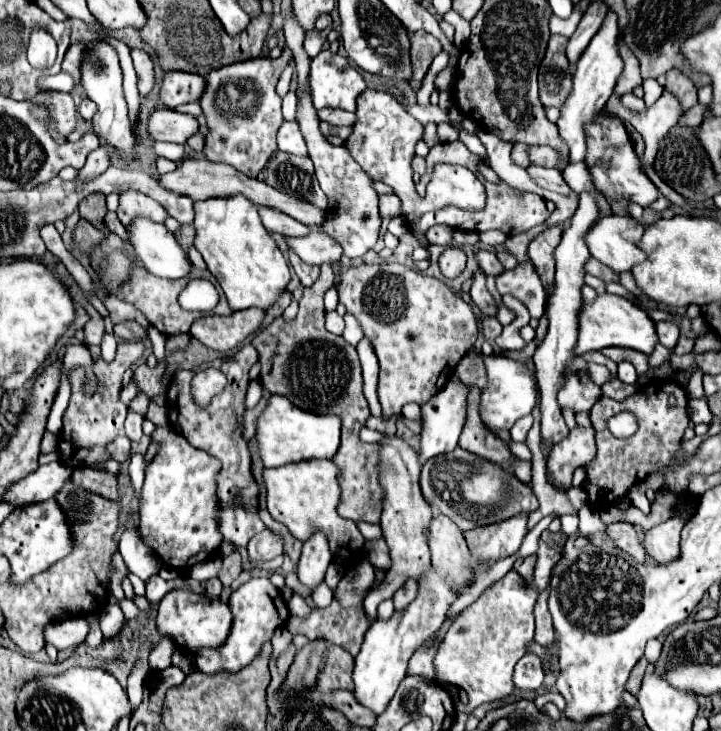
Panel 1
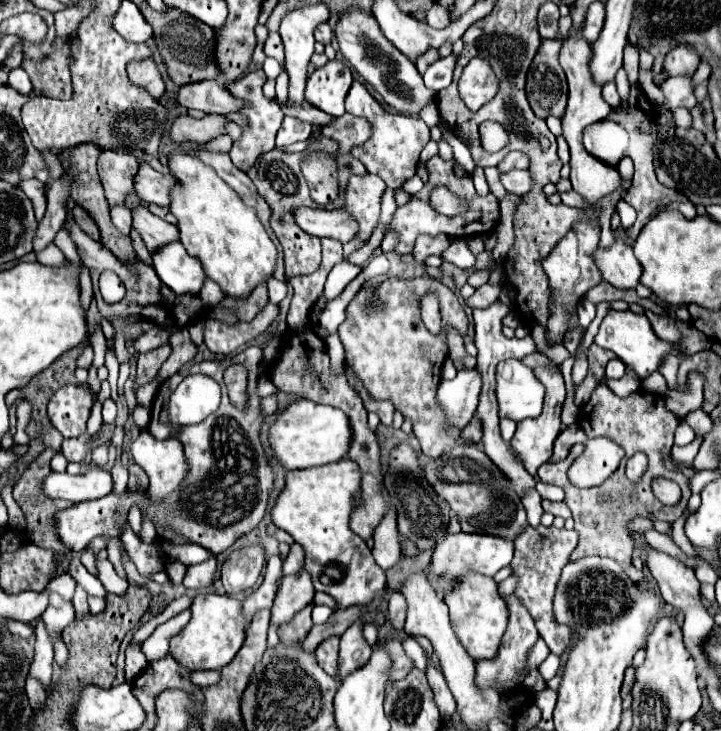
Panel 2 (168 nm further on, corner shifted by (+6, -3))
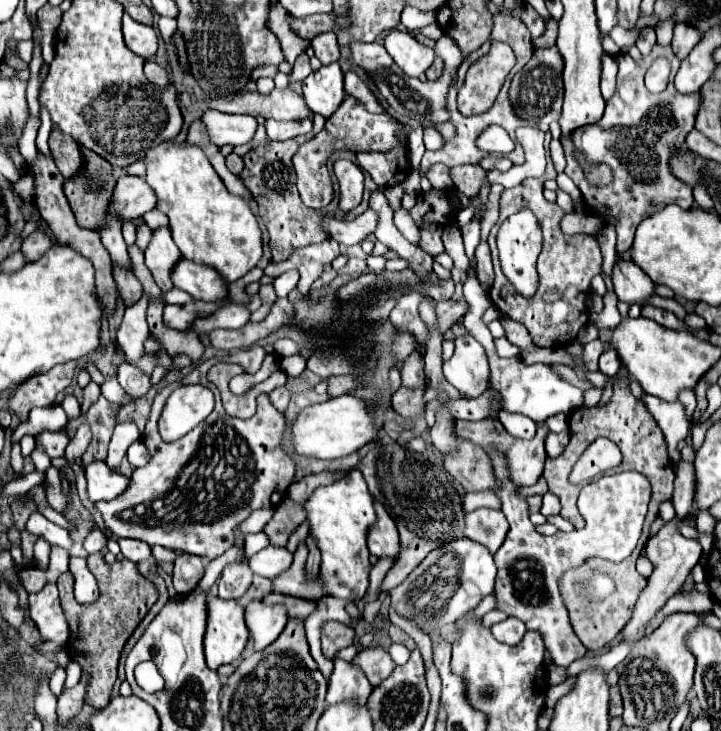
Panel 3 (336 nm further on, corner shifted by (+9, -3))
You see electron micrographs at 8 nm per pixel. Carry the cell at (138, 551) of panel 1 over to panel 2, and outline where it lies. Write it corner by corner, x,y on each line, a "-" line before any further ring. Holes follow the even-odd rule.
121,459
115,461
115,465
111,469
111,475
115,479
115,493
123,491
127,487
127,467
121,463

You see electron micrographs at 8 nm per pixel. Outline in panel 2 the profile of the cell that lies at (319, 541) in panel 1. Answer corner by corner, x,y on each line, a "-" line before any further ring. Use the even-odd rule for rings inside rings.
301,569
297,575
287,575
281,583
281,589
271,607
271,625
277,629
289,623
297,611
309,605
315,597
315,589
311,587
311,575

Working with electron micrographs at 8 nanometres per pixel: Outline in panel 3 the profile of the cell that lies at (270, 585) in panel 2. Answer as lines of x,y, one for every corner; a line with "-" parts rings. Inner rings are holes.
302,543
298,547
298,551
294,553
292,567
272,579
272,591
274,593
294,595
294,597
306,597
306,599
314,599
314,601
318,601
320,597
324,597
324,591
320,587
320,581
308,583
306,577
304,577
306,555
308,555
308,551
306,551
306,545

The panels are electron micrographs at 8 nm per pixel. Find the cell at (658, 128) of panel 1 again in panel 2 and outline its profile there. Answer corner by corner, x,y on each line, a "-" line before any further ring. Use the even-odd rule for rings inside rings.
677,75
677,77
669,77
661,91
665,93
667,97
667,103
671,109
675,107
685,107
685,109
691,109
695,107
697,99
695,99
695,93
693,93
693,77
689,75

